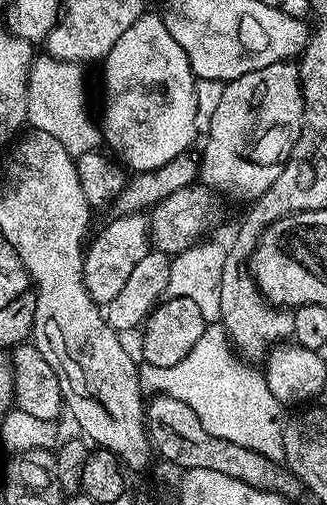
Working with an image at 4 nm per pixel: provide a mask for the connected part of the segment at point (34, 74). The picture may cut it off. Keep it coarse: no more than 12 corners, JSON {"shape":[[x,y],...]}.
{"shape":[[38,53],[29,69],[28,125],[74,156],[102,131],[78,63]]}

